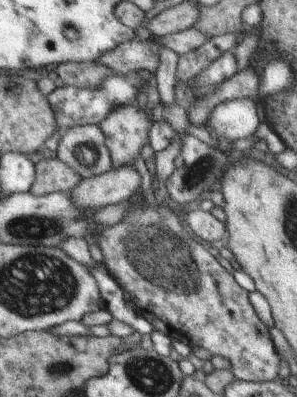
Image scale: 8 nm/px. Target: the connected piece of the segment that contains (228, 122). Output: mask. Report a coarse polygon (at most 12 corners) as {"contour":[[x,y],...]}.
{"contour":[[234,99],[212,109],[207,123],[228,140],[253,134],[256,103]]}

